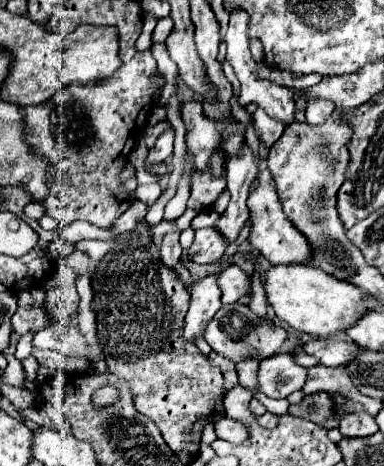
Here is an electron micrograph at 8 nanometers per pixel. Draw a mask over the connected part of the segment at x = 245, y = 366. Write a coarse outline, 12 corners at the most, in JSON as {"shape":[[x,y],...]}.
{"shape":[[259,361],[237,363],[239,383],[249,391],[257,391],[255,369]]}

